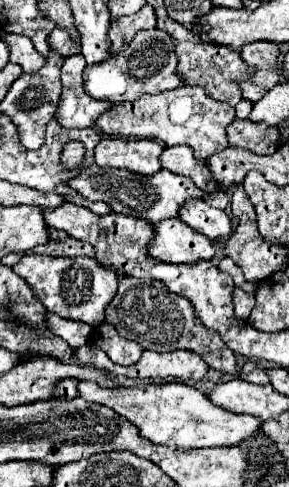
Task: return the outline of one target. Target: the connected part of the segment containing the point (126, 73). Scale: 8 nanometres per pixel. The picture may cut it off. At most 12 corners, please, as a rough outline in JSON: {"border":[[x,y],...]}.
{"border":[[140,30],[84,68],[96,100],[120,104],[184,84],[174,38]]}

